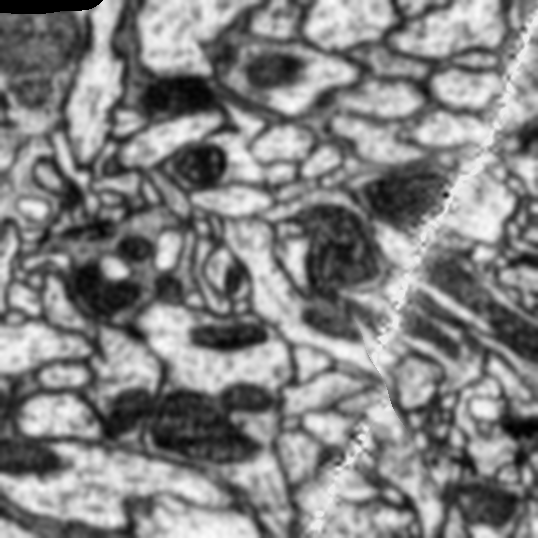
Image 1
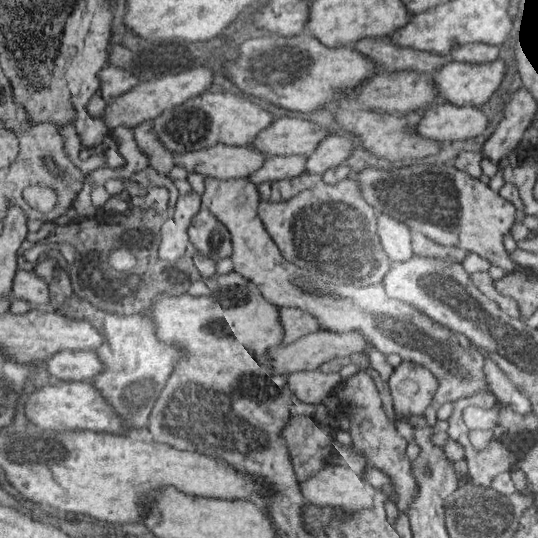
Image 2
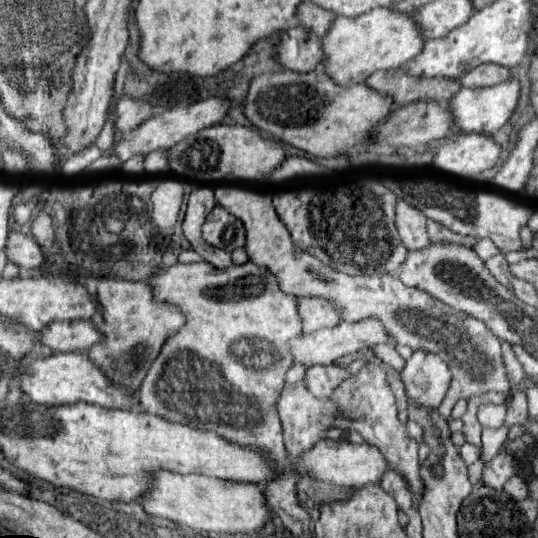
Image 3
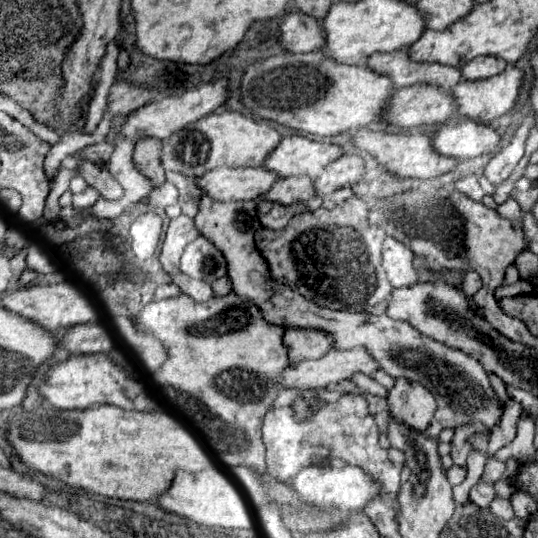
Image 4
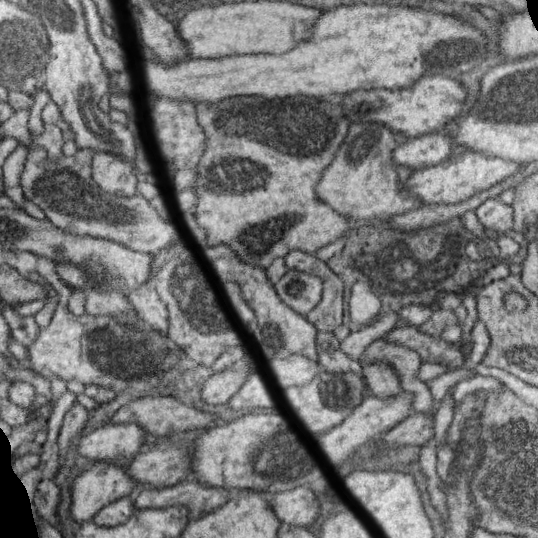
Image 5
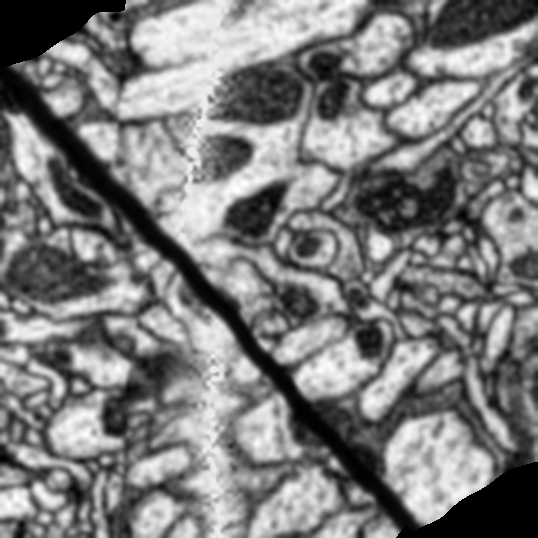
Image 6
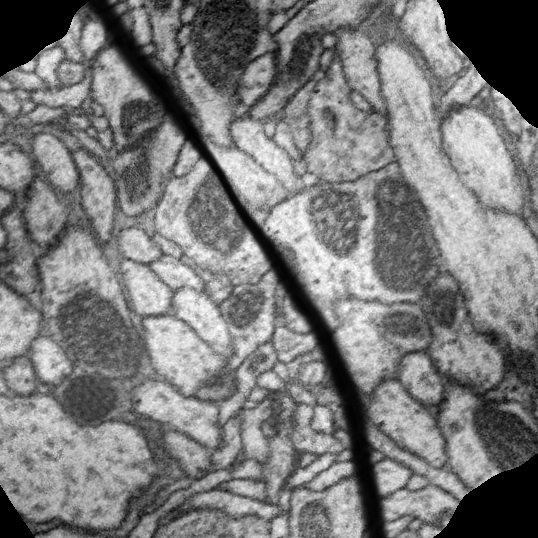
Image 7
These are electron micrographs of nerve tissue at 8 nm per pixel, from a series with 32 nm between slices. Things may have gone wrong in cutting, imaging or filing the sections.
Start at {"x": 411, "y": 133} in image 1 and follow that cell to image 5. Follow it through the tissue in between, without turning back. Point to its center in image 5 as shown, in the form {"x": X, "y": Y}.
{"x": 118, "y": 443}

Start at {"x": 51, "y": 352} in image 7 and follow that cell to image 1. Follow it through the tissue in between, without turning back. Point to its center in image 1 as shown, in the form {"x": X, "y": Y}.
{"x": 279, "y": 20}

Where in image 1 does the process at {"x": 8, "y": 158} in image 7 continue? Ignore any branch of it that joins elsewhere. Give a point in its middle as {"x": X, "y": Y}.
{"x": 461, "y": 90}

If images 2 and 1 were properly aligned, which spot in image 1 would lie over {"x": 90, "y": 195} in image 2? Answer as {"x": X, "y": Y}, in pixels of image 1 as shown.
{"x": 85, "y": 205}

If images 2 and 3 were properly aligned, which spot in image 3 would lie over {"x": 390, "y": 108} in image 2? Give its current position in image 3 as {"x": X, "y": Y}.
{"x": 398, "y": 149}

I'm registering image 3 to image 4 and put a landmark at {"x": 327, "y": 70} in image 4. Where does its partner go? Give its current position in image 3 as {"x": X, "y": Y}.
{"x": 332, "y": 90}

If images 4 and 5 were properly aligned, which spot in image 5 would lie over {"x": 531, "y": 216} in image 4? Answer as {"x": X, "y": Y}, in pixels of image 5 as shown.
{"x": 32, "y": 382}

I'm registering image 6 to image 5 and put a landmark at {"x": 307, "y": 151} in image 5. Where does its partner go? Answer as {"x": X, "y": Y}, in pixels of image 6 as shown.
{"x": 283, "y": 114}

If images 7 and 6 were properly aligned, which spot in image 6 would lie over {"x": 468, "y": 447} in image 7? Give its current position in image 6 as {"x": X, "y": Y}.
{"x": 463, "y": 59}

